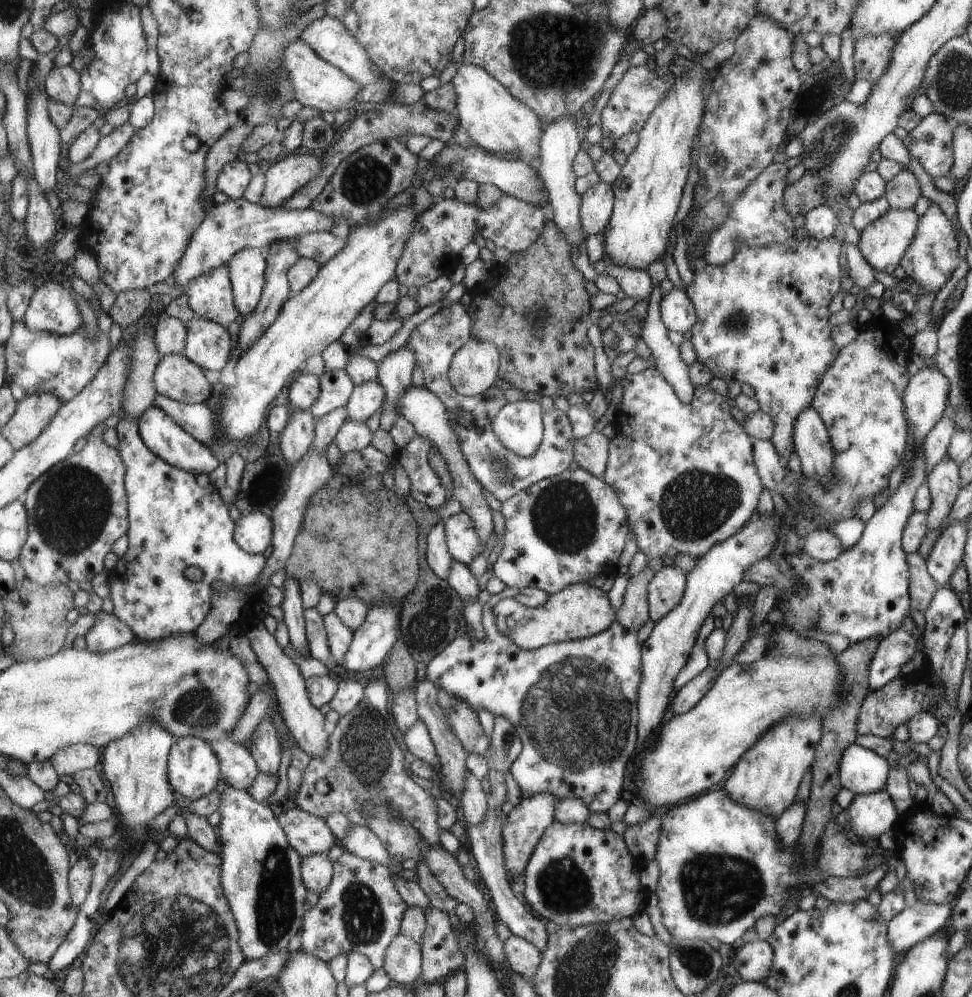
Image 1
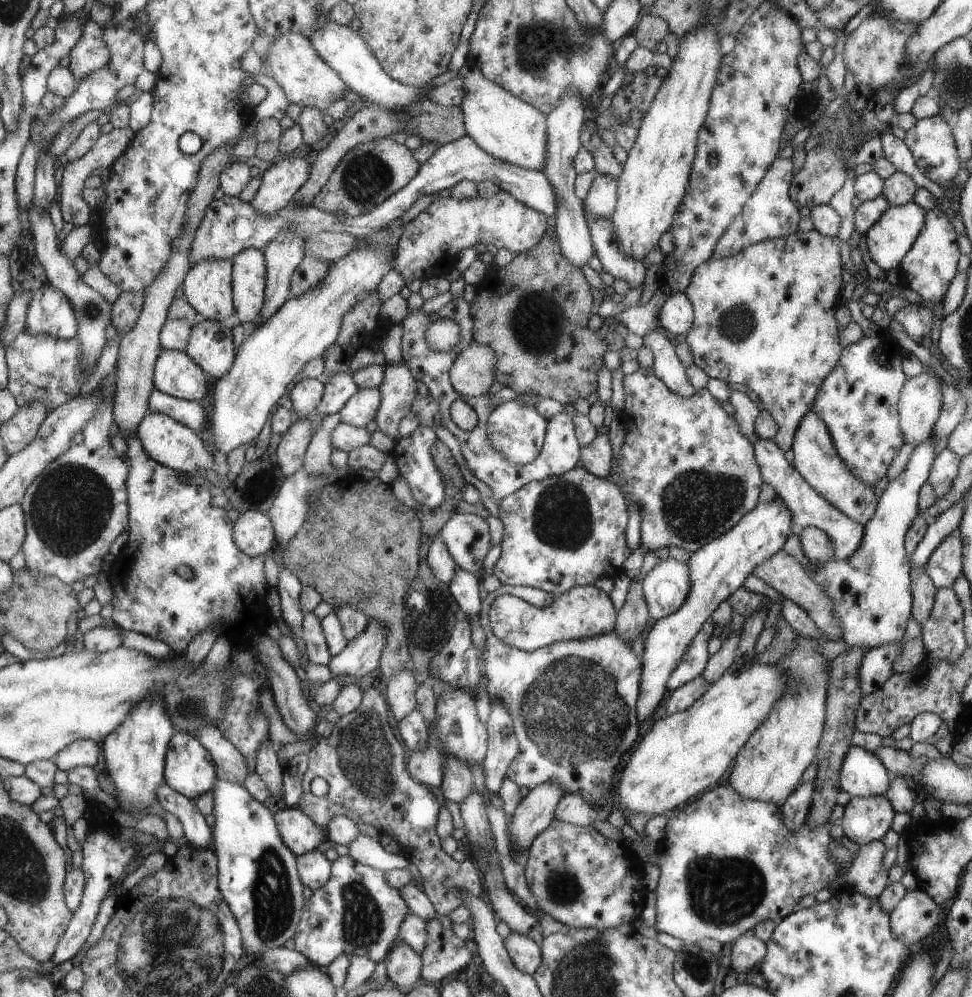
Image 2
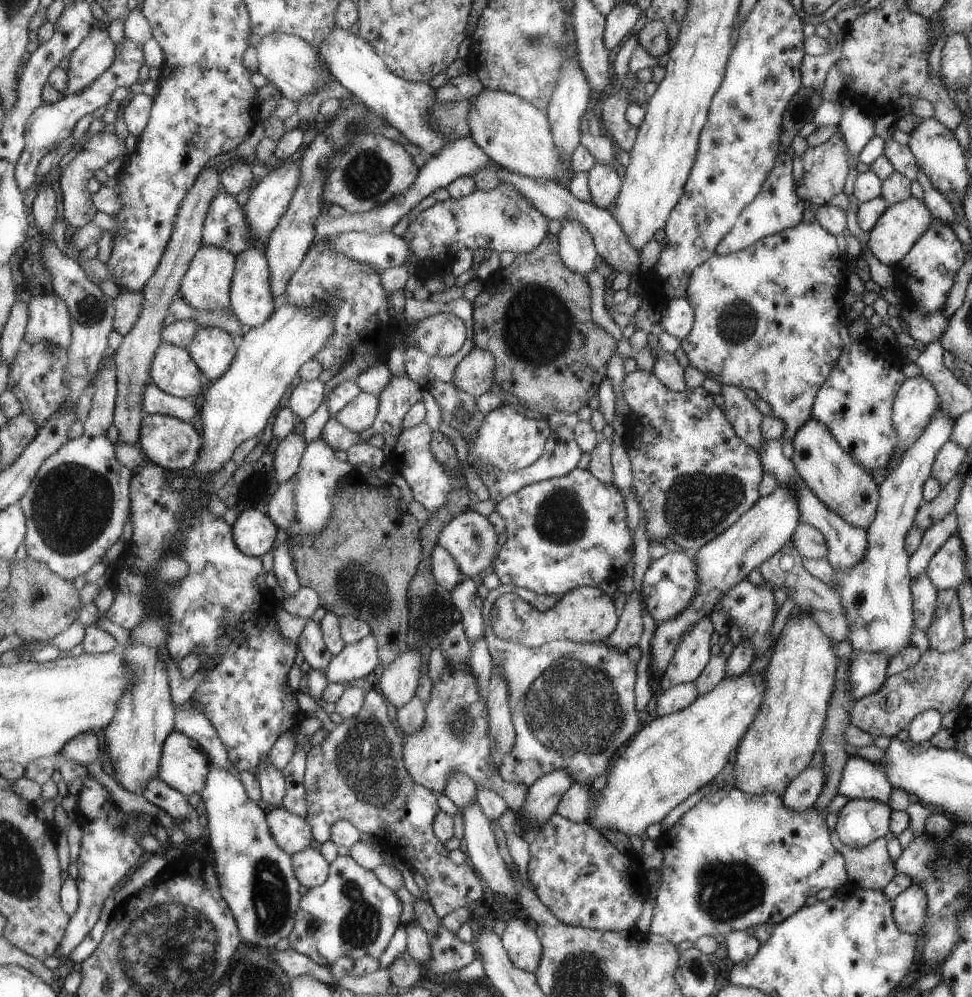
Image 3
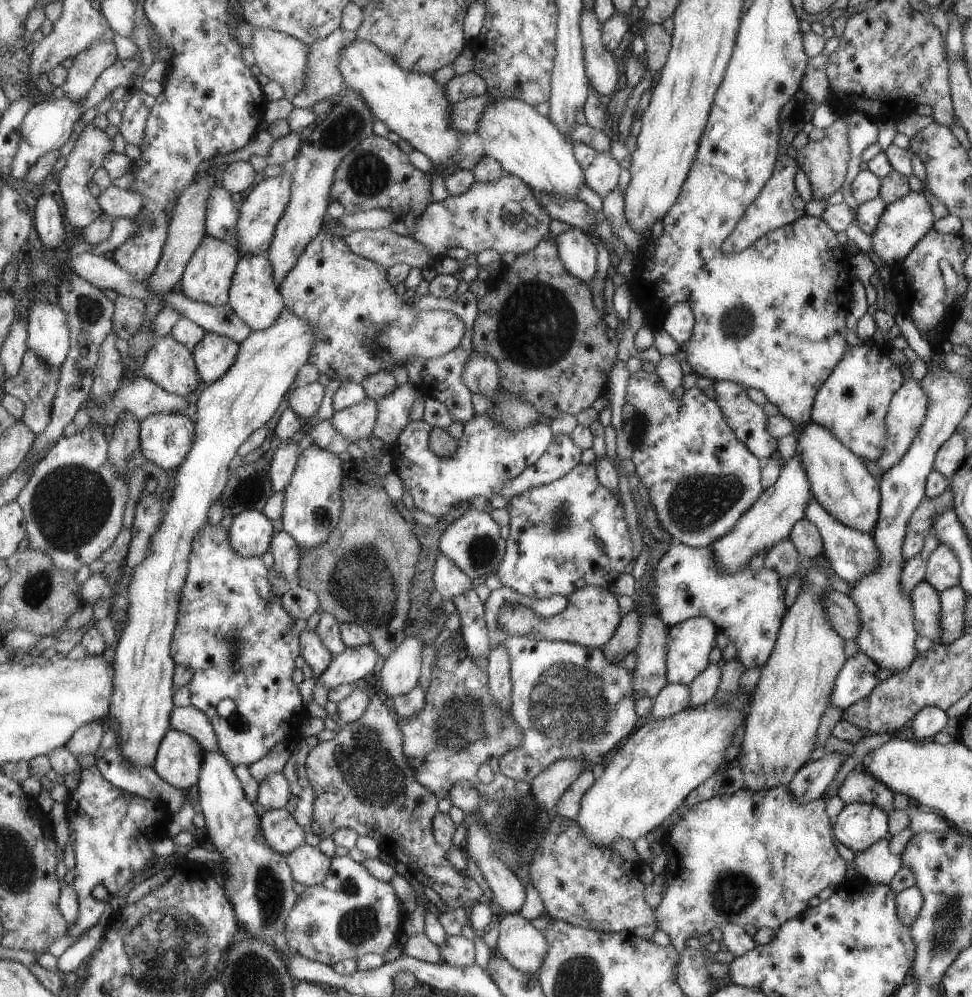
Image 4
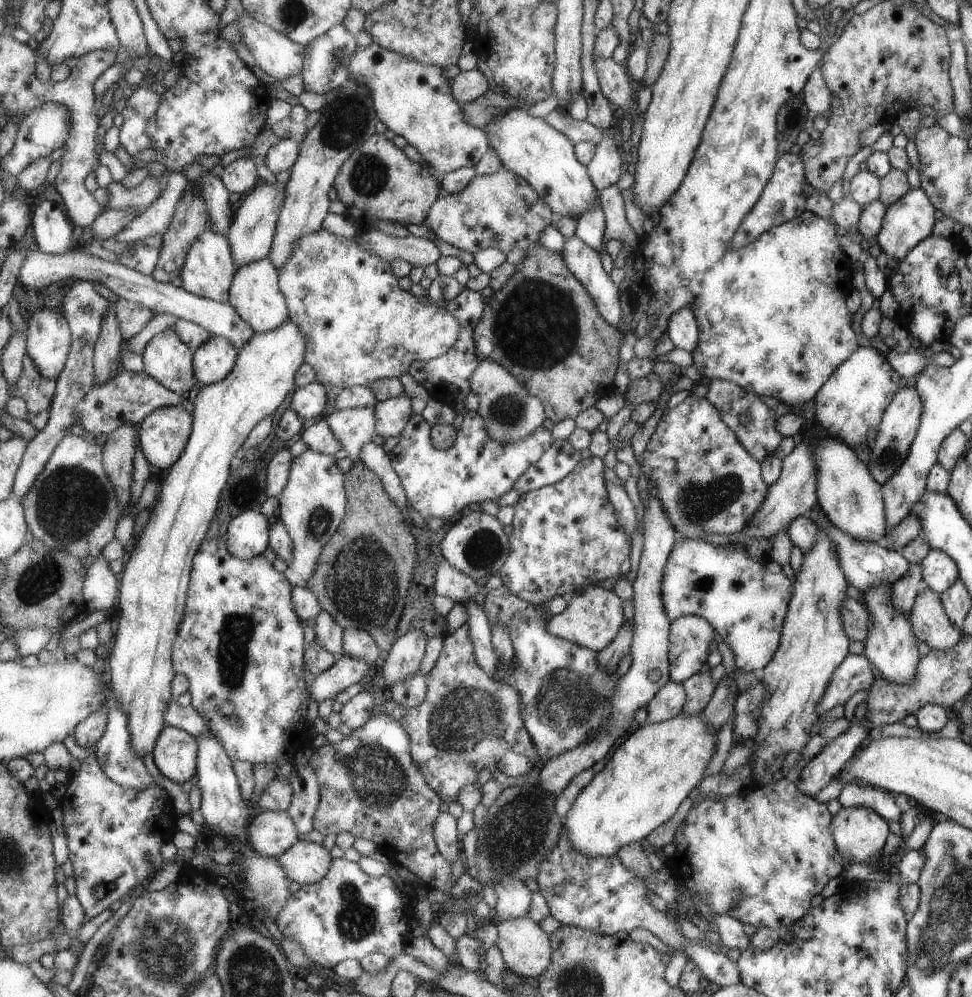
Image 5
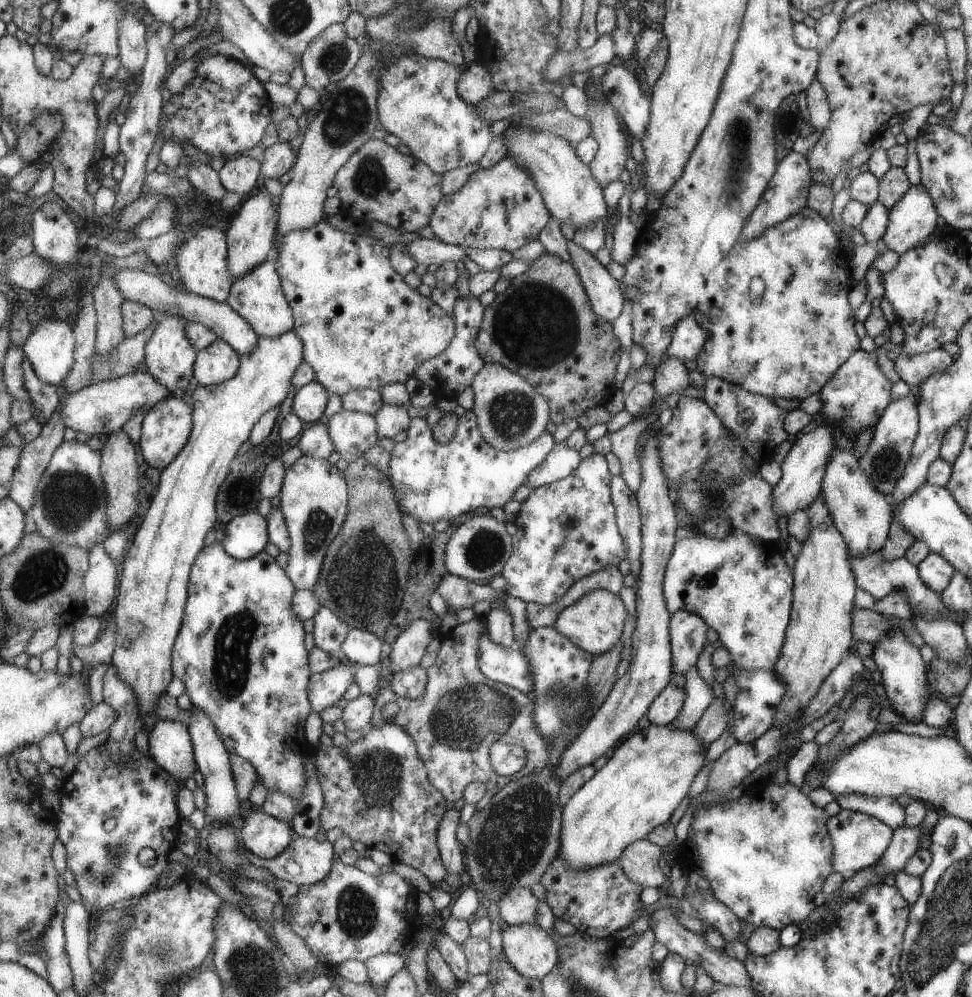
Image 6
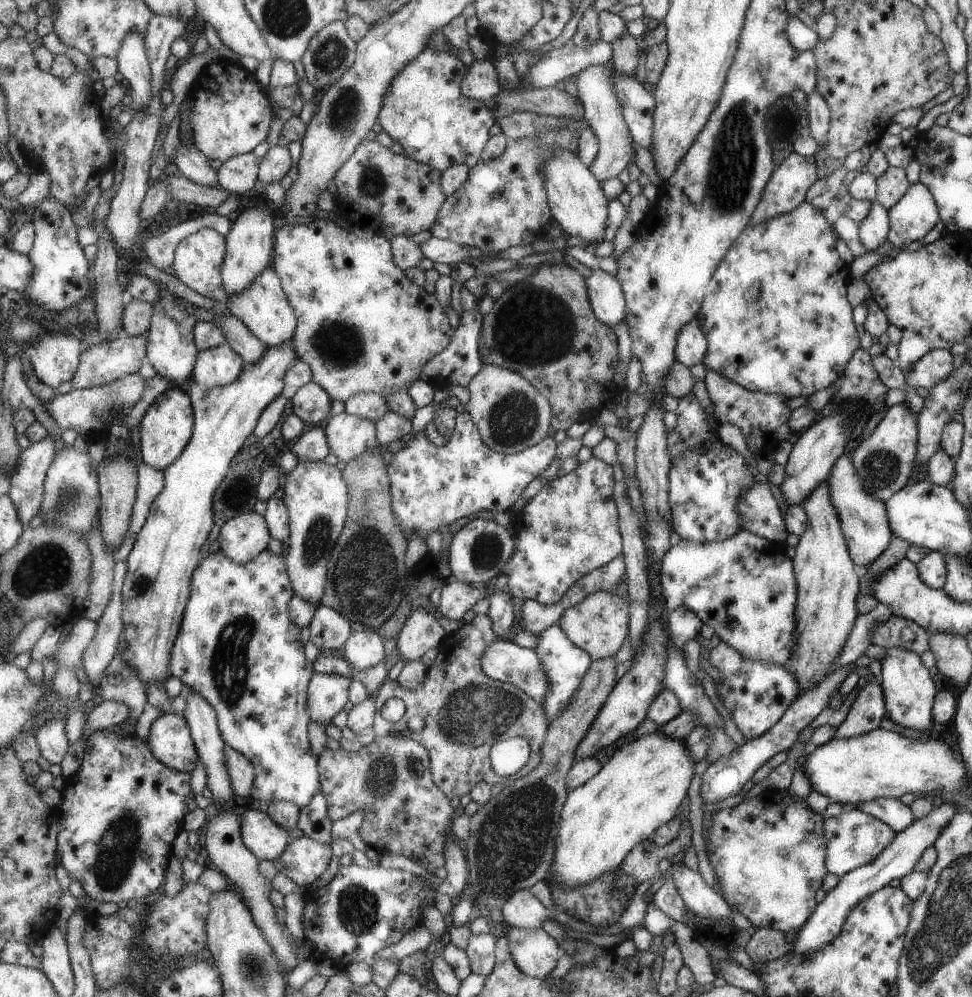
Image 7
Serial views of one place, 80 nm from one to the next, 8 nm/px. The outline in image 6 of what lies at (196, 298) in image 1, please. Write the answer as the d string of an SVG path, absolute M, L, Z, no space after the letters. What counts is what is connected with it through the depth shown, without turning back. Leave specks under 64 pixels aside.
M201 227L178 247L177 266L183 287L193 294L225 303L234 284L229 274L228 235L219 227Z

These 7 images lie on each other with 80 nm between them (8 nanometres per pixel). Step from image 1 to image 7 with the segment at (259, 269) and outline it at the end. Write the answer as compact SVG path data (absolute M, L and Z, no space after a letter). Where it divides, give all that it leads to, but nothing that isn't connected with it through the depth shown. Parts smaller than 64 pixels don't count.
M269 266L259 276L259 280L253 286L249 286L249 290L245 290L237 296L231 296L227 308L234 316L241 318L245 322L245 326L269 348L285 346L294 340L298 326L297 314L292 304L289 303L280 275L277 274L274 266Z

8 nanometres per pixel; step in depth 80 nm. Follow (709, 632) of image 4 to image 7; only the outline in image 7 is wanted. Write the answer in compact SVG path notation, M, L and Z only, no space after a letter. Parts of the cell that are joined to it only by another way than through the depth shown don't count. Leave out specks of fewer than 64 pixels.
M678 607L668 614L668 630L672 639L673 647L683 654L684 646L689 642L697 640L701 631L701 620L692 612L684 607Z

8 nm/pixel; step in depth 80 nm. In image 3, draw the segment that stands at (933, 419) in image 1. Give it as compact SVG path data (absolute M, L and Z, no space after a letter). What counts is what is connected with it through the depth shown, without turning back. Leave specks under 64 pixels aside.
M922 375L906 378L892 405L892 426L896 430L897 452L905 451L924 433L936 413L939 396Z

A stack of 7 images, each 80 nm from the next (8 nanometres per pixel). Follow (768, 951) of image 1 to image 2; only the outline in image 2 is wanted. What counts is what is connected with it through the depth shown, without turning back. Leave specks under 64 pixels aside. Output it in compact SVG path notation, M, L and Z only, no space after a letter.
M739 934L733 938L730 950L730 964L736 974L747 974L765 956L765 943L757 937Z

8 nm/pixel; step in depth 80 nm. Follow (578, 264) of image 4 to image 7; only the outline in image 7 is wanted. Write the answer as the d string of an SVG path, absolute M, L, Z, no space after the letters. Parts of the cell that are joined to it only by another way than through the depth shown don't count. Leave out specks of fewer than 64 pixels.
M591 270L584 282L596 320L609 328L623 321L626 305L620 282L601 270Z

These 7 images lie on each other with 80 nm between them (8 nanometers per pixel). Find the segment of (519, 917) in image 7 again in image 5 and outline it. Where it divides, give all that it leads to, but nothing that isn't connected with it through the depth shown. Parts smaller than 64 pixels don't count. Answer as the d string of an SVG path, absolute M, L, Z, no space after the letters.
M505 875L495 890L498 896L495 913L499 922L529 917L531 892L525 884Z

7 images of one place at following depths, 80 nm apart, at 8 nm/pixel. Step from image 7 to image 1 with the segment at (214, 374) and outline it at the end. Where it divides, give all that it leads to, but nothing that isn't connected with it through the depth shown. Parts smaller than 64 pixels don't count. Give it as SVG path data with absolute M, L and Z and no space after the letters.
M198 317L188 324L188 342L183 355L201 368L221 372L231 358L233 340L223 324Z

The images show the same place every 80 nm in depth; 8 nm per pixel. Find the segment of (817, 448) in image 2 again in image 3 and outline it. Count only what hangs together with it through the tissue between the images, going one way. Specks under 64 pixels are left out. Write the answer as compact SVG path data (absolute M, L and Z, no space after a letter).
M812 417L797 430L792 444L791 461L802 482L829 510L835 511L851 526L866 530L876 518L880 498L879 488L873 482L871 474L837 443L823 423Z

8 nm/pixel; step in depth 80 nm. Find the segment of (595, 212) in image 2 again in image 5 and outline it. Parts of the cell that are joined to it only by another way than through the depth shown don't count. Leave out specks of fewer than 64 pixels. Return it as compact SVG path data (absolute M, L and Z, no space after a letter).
M601 130L601 140L597 142L593 159L587 164L588 174L596 186L597 191L601 191L611 184L617 184L619 176L622 174L620 157L620 147L615 146L613 139L607 130Z

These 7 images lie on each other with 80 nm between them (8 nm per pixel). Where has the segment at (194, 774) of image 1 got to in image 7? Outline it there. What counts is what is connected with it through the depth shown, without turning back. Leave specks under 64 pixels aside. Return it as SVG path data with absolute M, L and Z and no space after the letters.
M163 713L153 722L147 740L157 759L169 768L187 773L197 768L197 744L183 715Z

